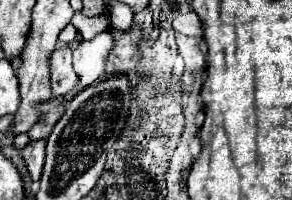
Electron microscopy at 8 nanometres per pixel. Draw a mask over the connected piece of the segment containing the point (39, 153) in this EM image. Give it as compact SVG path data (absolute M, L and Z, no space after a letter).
M45 140L29 142L29 146L21 150L21 156L25 160L25 166L27 166L31 180L33 182L39 180L41 172L43 172L43 160L45 160Z

